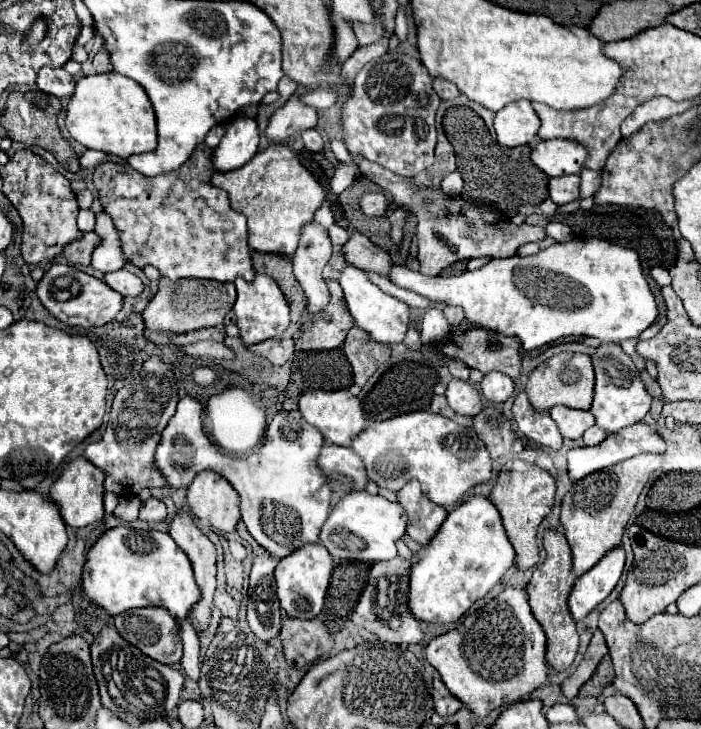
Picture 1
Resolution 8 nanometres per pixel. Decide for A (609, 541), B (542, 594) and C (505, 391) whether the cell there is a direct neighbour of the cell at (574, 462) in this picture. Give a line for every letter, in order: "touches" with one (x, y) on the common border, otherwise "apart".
A: touches (617, 462)
B: apart
C: apart

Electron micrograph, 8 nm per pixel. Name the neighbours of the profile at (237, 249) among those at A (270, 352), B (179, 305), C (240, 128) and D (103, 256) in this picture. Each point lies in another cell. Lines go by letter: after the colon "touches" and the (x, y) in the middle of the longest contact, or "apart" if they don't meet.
A: apart
B: touches (196, 278)
C: touches (210, 161)
D: touches (118, 234)

